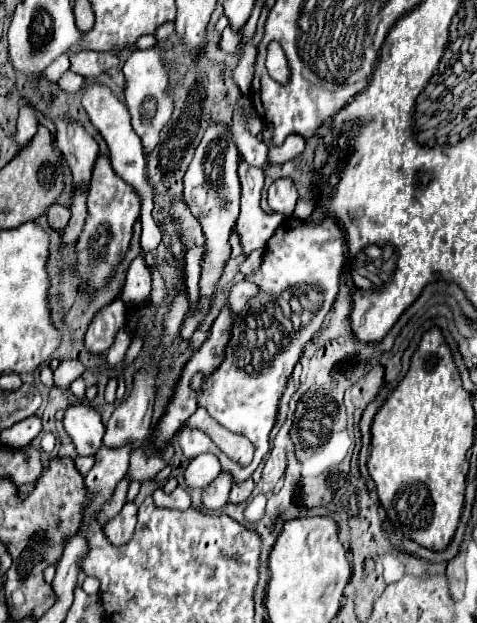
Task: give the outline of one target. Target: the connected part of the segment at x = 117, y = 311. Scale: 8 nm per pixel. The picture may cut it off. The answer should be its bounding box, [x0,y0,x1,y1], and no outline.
[85,299,125,355]

